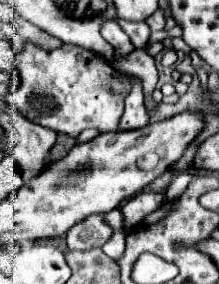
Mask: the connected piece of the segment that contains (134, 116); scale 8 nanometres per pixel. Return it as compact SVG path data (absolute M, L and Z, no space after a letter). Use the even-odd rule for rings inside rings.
M118 70L124 75L131 76L132 86L129 95L125 98L124 113L119 122L122 130L137 129L148 124L149 114L144 105L144 95L141 80L126 72Z

